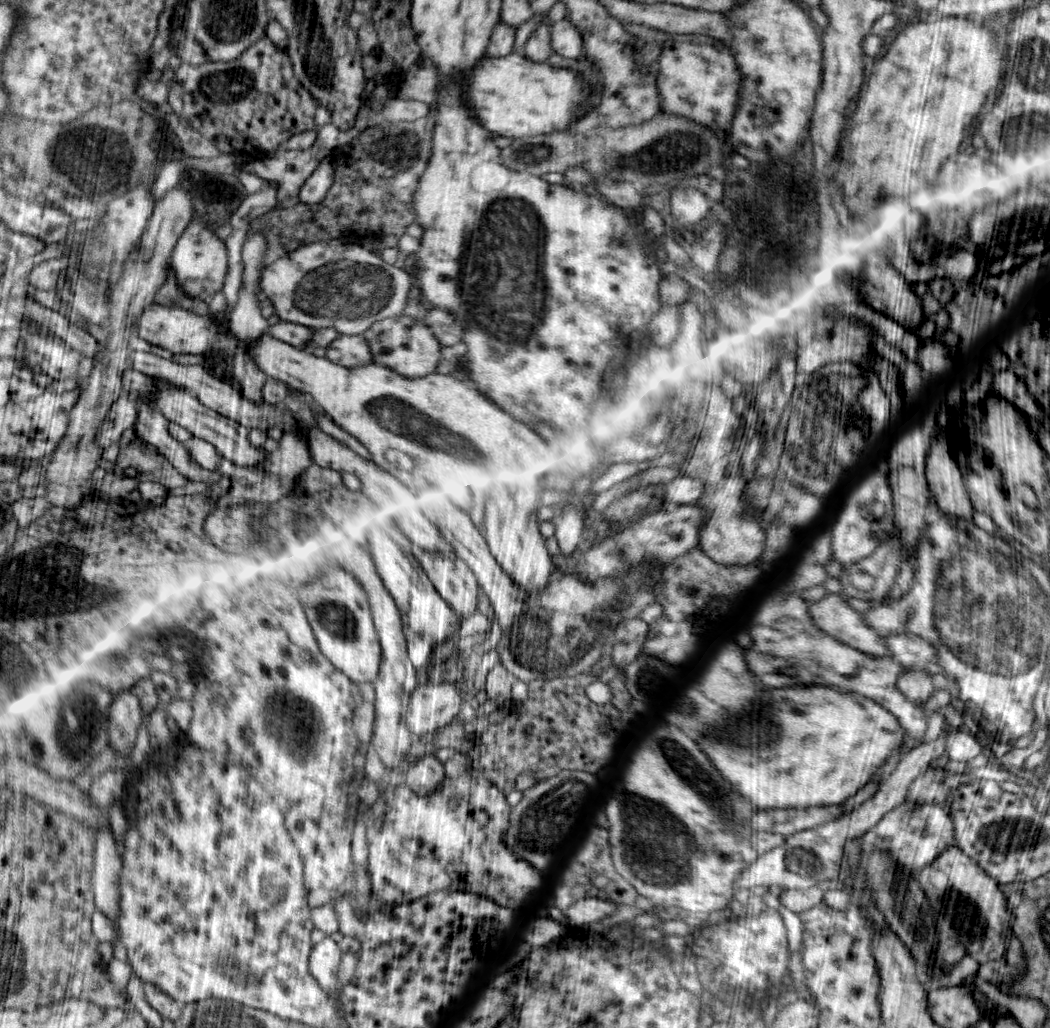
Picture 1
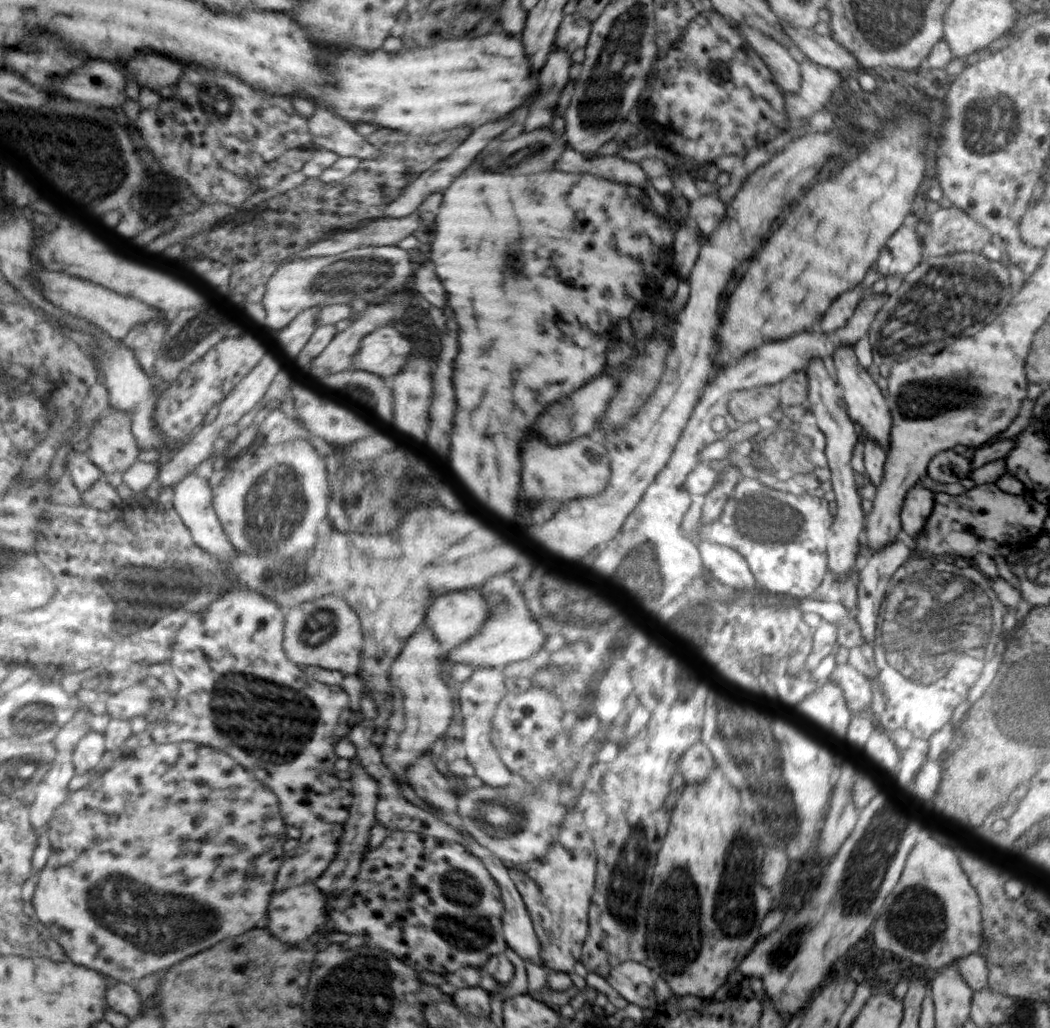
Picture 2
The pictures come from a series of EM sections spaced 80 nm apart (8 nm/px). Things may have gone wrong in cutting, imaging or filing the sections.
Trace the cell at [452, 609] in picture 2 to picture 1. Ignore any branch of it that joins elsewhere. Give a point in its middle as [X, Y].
[427, 616]

